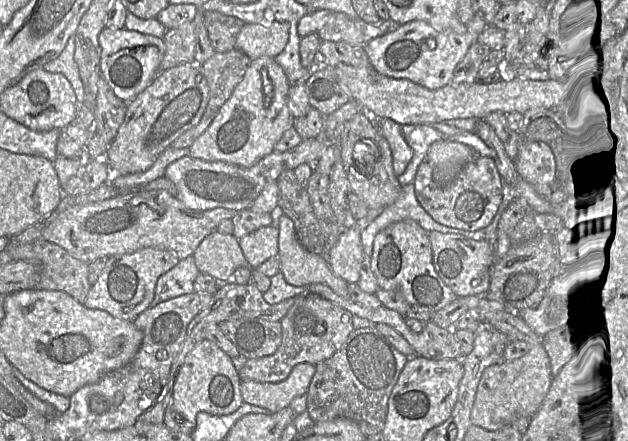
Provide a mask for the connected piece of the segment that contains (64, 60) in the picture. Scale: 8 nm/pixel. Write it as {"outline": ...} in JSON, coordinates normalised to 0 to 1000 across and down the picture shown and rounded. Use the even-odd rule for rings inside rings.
{"outline":[[[115,82],[97,122],[86,136],[72,143],[67,152],[76,163],[99,166],[115,193],[126,240],[129,240],[135,227],[135,204],[118,134],[118,120],[119,88]]]}

